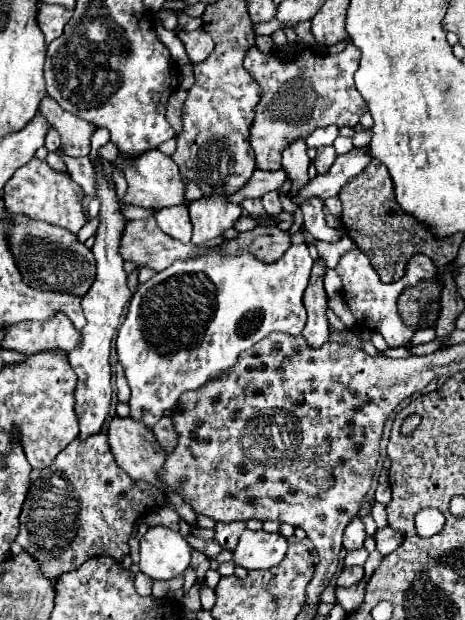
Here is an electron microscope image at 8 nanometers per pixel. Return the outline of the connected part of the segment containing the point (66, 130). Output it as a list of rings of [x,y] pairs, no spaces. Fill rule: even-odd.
[[[52,97],[42,99],[40,113],[60,133],[62,137],[60,149],[68,157],[84,157],[90,153],[90,137],[98,129],[94,123],[88,123],[76,115],[70,115],[60,105],[56,105]]]

